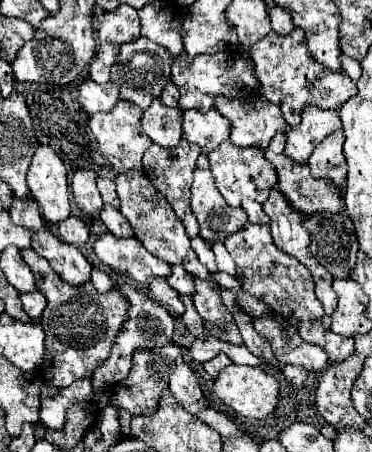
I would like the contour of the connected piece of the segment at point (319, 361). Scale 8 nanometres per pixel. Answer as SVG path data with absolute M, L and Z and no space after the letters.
M258 318L258 326L254 324L254 328L270 342L280 364L294 364L306 370L324 370L328 366L328 354L314 344L302 342L290 322L286 324L286 336L272 318Z

